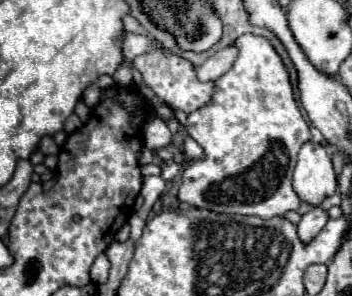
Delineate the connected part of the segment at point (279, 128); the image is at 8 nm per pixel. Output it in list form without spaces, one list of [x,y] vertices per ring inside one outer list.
[[[247,33],[237,37],[237,47],[239,55],[233,67],[215,81],[217,91],[211,105],[187,115],[185,129],[203,147],[205,159],[201,163],[193,161],[185,167],[177,197],[183,205],[205,207],[215,213],[241,213],[257,217],[285,215],[287,211],[297,211],[301,205],[291,185],[291,175],[301,145],[305,141],[313,141],[311,127],[299,111],[289,71],[271,41]]]

